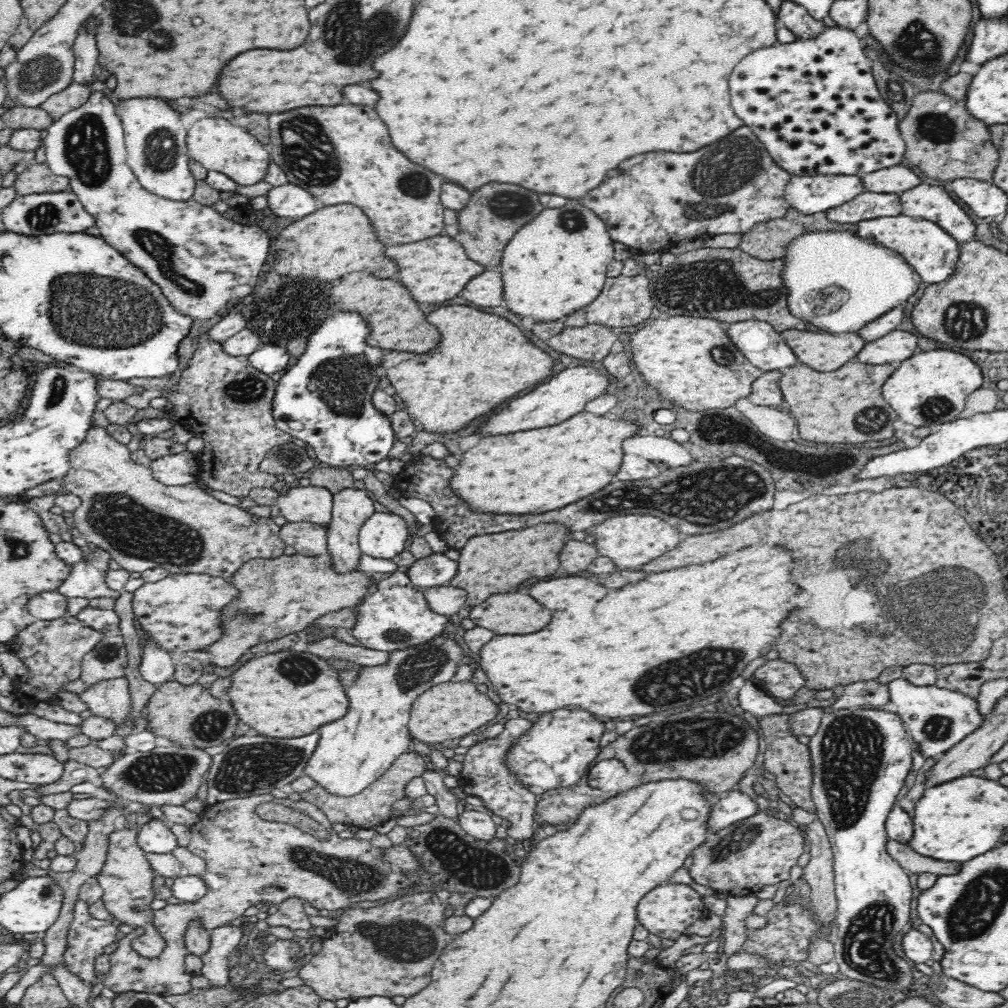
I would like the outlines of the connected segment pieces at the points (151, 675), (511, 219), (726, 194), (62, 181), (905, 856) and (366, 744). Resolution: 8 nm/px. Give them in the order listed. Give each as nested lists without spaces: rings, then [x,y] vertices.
[[[140,629],[140,643],[143,653],[139,666],[141,675],[152,684],[170,681],[175,673],[175,667],[168,651],[159,646],[147,630]]]
[[[486,184],[482,190],[472,194],[470,204],[457,213],[459,233],[455,239],[461,243],[466,255],[482,266],[498,266],[502,260],[502,250],[512,240],[512,236],[534,216],[542,212],[542,204],[538,196],[522,186],[512,184]]]
[[[744,125],[692,154],[638,154],[610,170],[606,178],[608,180],[590,190],[590,194],[586,194],[580,204],[590,208],[604,221],[614,242],[621,242],[633,252],[660,252],[684,238],[706,239],[708,236],[726,233],[742,235],[758,222],[780,218],[791,209],[785,197],[785,188],[791,174],[777,166],[763,148],[762,142]]]
[[[34,162],[27,164],[27,170],[17,176],[13,187],[16,189],[18,197],[29,194],[70,191],[68,177],[53,174],[47,163]]]
[[[888,838],[887,850],[890,857],[894,858],[909,873],[931,872],[932,874],[948,875],[960,871],[960,863],[945,862],[918,854],[909,844],[902,845]]]
[[[444,634],[430,642],[391,652],[388,666],[364,667],[361,675],[344,688],[349,702],[346,714],[337,721],[329,722],[328,726],[322,726],[322,730],[318,730],[320,740],[306,763],[304,776],[314,779],[315,785],[322,786],[322,789],[338,797],[353,797],[361,793],[408,750],[408,744],[412,739],[409,716],[414,701],[432,686],[453,680],[457,674],[456,667],[465,660],[465,653],[466,650],[460,640],[450,640],[450,636]]]

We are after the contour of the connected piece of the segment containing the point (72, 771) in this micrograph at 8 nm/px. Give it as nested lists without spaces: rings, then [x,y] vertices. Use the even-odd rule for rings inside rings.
[[[70,759],[64,763],[64,774],[56,781],[47,785],[40,785],[35,790],[39,796],[48,796],[49,794],[58,794],[58,792],[69,791],[72,786],[82,784],[82,782],[91,781],[95,784],[100,782],[100,771],[89,768],[85,764]]]

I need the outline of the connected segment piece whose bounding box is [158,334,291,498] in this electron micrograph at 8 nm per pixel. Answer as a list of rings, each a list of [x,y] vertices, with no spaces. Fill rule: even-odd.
[[[204,334],[188,366],[182,370],[179,382],[175,386],[158,388],[160,391],[166,391],[162,396],[171,403],[171,408],[166,409],[164,414],[171,416],[173,422],[180,424],[196,438],[204,441],[204,447],[194,452],[199,456],[199,462],[202,458],[202,463],[207,463],[202,472],[202,484],[239,498],[248,496],[253,488],[264,487],[271,490],[276,484],[276,477],[263,473],[259,467],[271,449],[290,444],[290,434],[278,429],[274,419],[276,384],[271,376],[259,373],[250,365],[249,357],[230,356],[224,353],[219,342],[208,341],[208,335]]]

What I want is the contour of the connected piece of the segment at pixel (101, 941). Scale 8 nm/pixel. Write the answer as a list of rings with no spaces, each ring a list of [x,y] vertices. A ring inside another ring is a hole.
[[[76,902],[63,957],[71,972],[97,990],[100,982],[99,974],[94,969],[94,960],[96,956],[104,954],[106,946],[118,942],[120,933],[110,921],[92,918],[88,908],[86,902]]]

